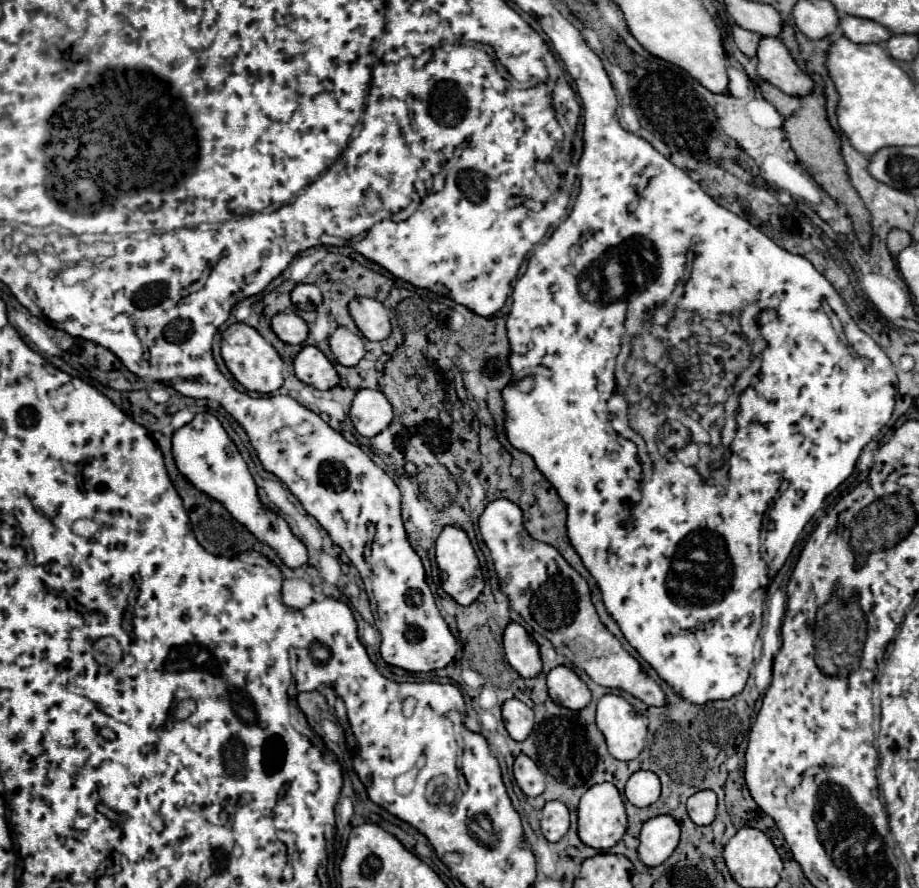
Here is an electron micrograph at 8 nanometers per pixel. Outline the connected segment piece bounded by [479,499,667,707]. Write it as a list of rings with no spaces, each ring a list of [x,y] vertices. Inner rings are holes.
[[[491,501],[479,519],[479,531],[491,551],[501,591],[509,597],[511,609],[515,609],[533,631],[547,637],[559,653],[563,653],[575,667],[583,669],[595,683],[603,687],[619,687],[653,707],[667,705],[663,689],[601,623],[591,603],[587,581],[561,557],[555,547],[533,539],[525,531],[523,513],[513,501]]]

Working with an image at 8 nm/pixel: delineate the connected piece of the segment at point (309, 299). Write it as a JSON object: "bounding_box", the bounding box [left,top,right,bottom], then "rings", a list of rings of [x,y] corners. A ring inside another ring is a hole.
{"bounding_box":[291,285,323,311],"rings":[[[297,285],[291,293],[291,301],[299,309],[307,311],[307,309],[315,309],[323,301],[323,297],[321,297],[321,291],[317,285]]]}

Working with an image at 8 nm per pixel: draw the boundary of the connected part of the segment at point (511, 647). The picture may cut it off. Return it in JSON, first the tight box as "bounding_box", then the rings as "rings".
{"bounding_box":[503,621,541,677],"rings":[[[511,621],[505,627],[503,633],[503,645],[505,645],[505,657],[509,665],[523,677],[537,677],[541,673],[541,655],[539,645],[535,639],[515,621]]]}

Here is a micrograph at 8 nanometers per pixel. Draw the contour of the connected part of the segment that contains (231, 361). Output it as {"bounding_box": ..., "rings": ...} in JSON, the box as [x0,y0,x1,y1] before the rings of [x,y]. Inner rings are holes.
{"bounding_box":[221,323,283,393],"rings":[[[237,323],[229,327],[223,335],[221,343],[221,355],[233,377],[247,389],[247,391],[257,391],[257,393],[273,393],[283,385],[283,359],[275,351],[271,343],[267,343],[257,329]],[[233,337],[239,337],[243,343],[235,343]]]}

